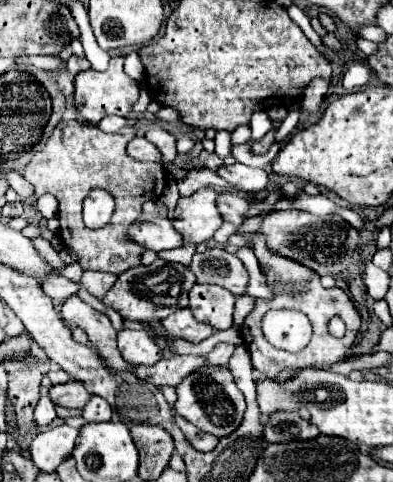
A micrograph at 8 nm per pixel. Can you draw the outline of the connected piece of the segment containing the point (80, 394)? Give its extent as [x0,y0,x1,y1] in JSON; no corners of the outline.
[49,381,91,409]

